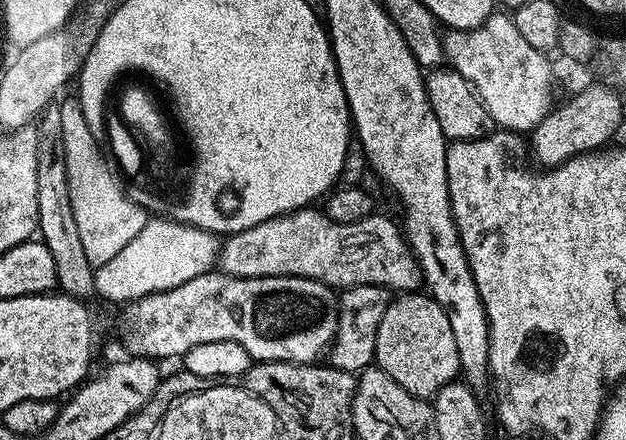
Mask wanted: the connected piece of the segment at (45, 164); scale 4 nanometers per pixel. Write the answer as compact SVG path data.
M61 154L55 158L40 159L38 170L38 231L41 240L50 250L57 268L57 284L68 297L80 300L92 297L95 291L95 268L85 254L81 238L78 235L77 224L73 219L70 206L67 204L68 178L65 172L65 160Z

